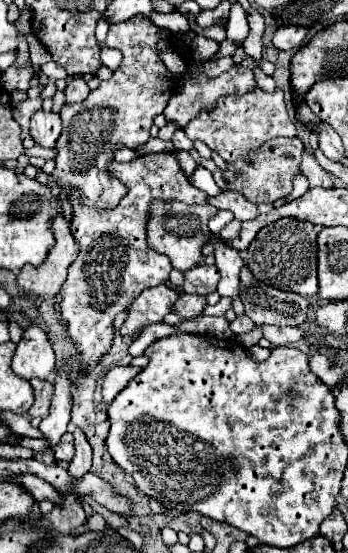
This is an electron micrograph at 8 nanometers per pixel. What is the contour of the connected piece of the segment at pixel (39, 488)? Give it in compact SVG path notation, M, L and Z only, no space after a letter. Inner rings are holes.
M24 474L24 476L20 476L20 478L16 478L38 502L40 500L50 500L50 502L54 502L56 506L62 502L62 496L60 496L60 492L52 486L52 484L48 484L46 480L42 480L42 478L36 478L36 476L32 476L32 474Z

